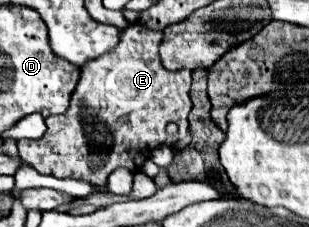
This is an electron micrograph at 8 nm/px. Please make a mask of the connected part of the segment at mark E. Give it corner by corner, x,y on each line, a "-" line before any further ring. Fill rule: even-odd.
131,24
129,28
125,28
121,32
121,42
119,42
119,48
115,48
115,52
111,52
111,56
101,56
99,60
91,60
87,62
83,68
81,68
81,78
79,78
79,84
75,88
75,92
71,94
71,104
69,104
69,110
65,114
59,114
59,116
51,116
47,118
47,132
43,134
43,138
37,138
37,140
29,140
29,138
23,138
19,140
19,156
23,162
31,164
37,172
41,174
51,174
55,178
75,178
75,180
83,180
87,184
91,184
95,188
95,192
107,192
107,178
109,174
117,168
117,166
123,166
125,160
131,160
131,170
135,166
139,166
139,162
149,154
149,150
155,150
163,144
169,144
169,136
165,134
165,126
169,122
175,122
179,124
179,138
183,138
187,134
187,128
189,128
189,122
187,122
187,114
191,110
191,100
189,100
189,88
191,88
191,72
189,70
177,70
177,72
167,72
163,66
161,66
161,60
159,60
159,40
161,40
161,32
153,32
153,30
147,30
143,28
141,24

